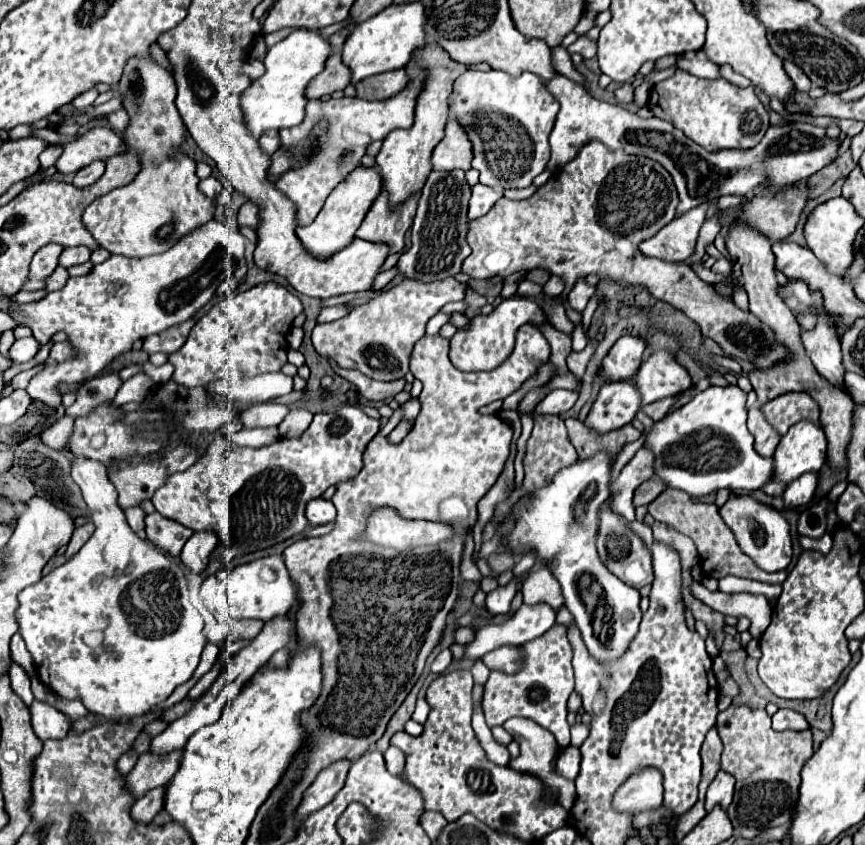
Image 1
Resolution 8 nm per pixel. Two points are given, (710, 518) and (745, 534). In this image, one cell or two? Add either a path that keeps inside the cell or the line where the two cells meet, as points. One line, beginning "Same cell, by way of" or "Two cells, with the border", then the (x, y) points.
Two cells, with the border (719, 508), (720, 517), (722, 517), (724, 523), (734, 534), (738, 547), (760, 569), (767, 572), (786, 570)

